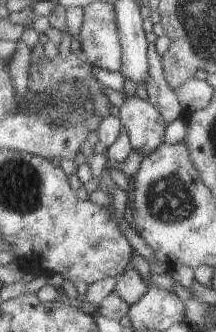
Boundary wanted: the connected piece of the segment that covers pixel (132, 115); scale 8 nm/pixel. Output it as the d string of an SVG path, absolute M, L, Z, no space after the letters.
M126 95L125 103L120 107L120 114L119 119L129 132L132 148L141 151L143 158L164 143L167 124L158 106L152 105L146 99Z

